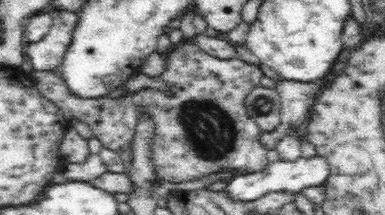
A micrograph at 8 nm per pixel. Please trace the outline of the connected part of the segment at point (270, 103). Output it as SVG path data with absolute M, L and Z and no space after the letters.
M255 87L246 96L246 111L262 132L275 131L281 123L279 92L276 88Z

